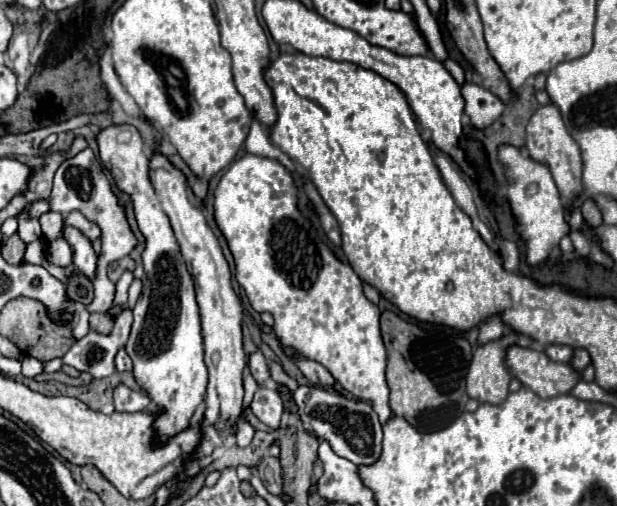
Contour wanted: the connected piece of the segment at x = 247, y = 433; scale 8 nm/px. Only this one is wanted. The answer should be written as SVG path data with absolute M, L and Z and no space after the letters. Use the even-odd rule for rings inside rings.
M242 421L238 425L238 431L236 431L236 441L238 441L238 447L248 447L252 443L252 437L254 437L254 429L248 421Z

